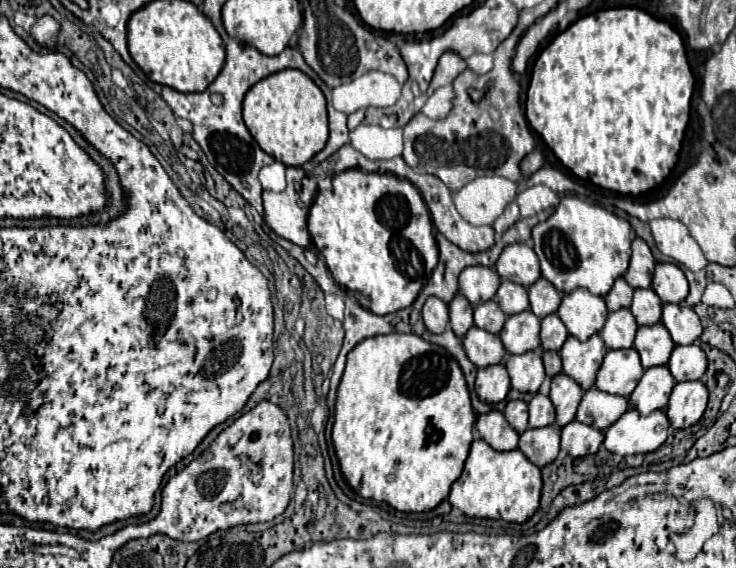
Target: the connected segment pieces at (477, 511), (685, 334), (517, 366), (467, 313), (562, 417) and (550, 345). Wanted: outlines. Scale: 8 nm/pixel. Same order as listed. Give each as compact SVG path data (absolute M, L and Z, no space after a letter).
M475 439L465 461L461 477L453 483L447 501L467 517L503 519L507 523L525 523L535 515L541 501L541 469L529 463L521 451L493 451L483 439Z
M665 305L661 323L671 333L675 345L693 345L703 333L701 321L689 305Z
M539 349L527 351L523 355L511 355L505 367L511 377L511 387L521 393L537 393L545 379Z
M457 295L453 299L453 303L449 303L449 325L453 329L453 333L463 339L465 333L473 327L473 307L469 305L469 301L461 295Z
M561 373L551 379L549 397L555 407L555 425L565 427L575 419L577 407L583 397L583 389L573 379L569 379L565 373Z
M555 313L547 315L541 321L541 349L543 351L559 351L563 343L567 341L567 337L569 337L567 327L561 323L561 319Z

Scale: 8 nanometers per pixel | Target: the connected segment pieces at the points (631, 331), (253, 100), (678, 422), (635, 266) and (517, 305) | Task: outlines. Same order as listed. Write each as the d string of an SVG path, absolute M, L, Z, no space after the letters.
M621 309L607 315L605 327L601 329L601 339L607 349L631 349L637 333L637 321L629 309Z
M297 69L279 71L255 83L243 101L243 121L259 147L287 167L301 167L311 161L329 137L325 95Z
M701 381L677 383L669 397L667 417L673 429L693 427L705 413L707 389Z
M639 237L633 239L631 245L631 265L623 279L633 287L633 289L649 289L651 279L653 279L653 269L655 269L655 259L647 247L647 243Z
M501 281L495 301L499 303L499 307L505 315L517 315L517 313L529 309L527 289L517 283L511 283L511 281Z

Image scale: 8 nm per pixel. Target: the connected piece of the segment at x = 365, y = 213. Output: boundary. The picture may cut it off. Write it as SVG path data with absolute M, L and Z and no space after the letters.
M347 169L335 175L331 191L317 193L307 223L313 245L325 259L333 279L347 289L347 295L361 307L377 315L389 315L415 303L439 259L431 215L423 197L413 183L395 175L365 173L359 169Z

